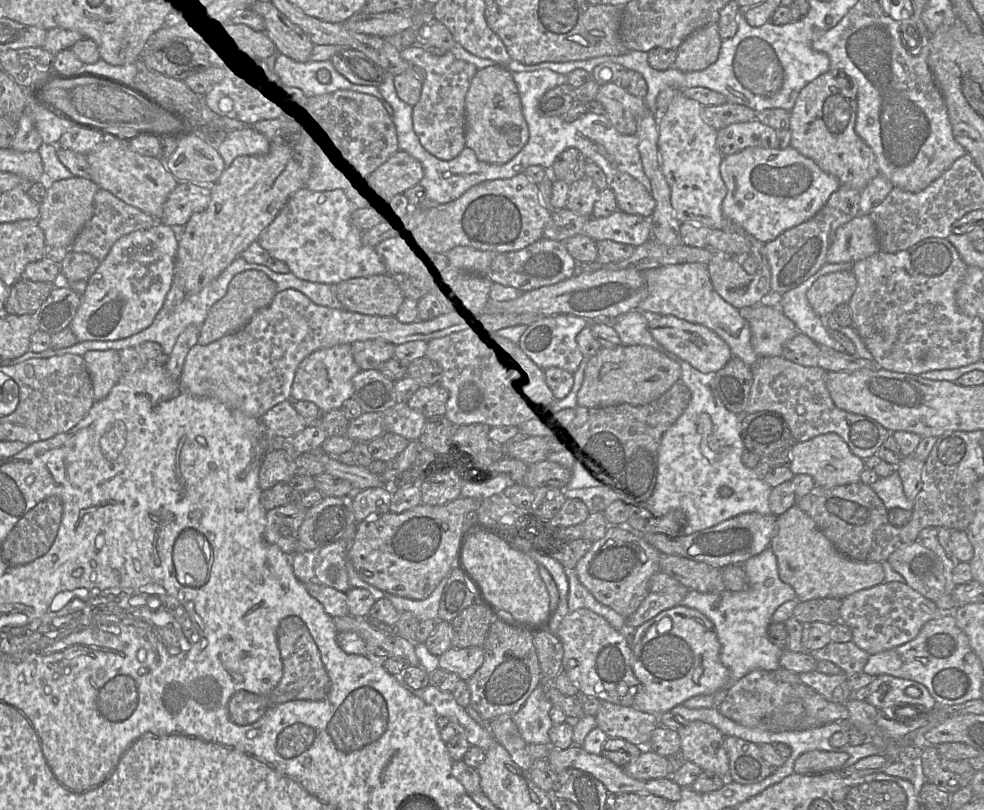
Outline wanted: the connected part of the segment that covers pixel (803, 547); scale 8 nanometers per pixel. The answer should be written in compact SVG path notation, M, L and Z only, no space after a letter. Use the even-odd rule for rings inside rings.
M796 504L777 517L770 546L777 558L780 579L794 589L799 601L826 597L843 599L884 582L881 562L860 562L841 554Z

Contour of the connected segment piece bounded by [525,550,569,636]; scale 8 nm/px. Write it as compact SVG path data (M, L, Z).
M531 550L527 553L539 565L544 566L552 576L559 592L559 603L547 631L557 636L558 627L568 612L568 578L564 567L556 559L542 556Z

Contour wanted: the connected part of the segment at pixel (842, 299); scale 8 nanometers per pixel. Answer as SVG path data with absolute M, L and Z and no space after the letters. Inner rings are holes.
M837 271L819 277L807 291L807 300L813 311L826 318L835 308L848 303L857 286L852 271Z

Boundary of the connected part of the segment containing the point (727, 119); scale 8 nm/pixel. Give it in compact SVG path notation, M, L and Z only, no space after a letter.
M726 102L703 106L701 115L705 123L718 131L730 124L755 120L757 112L743 105Z

